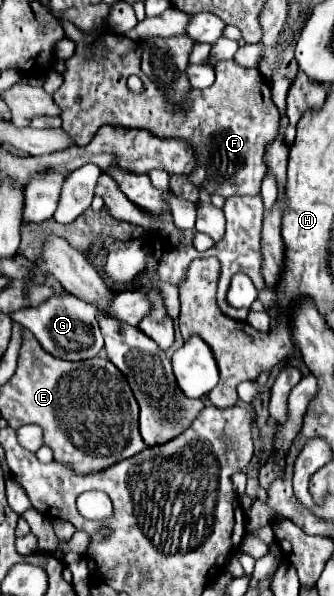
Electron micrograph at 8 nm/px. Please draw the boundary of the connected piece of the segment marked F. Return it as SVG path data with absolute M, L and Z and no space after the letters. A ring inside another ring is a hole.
M62 22L62 26L66 36L76 42L76 54L66 60L64 84L56 90L54 102L60 108L62 128L78 146L88 146L98 128L104 124L144 128L158 138L188 142L196 160L194 170L188 174L188 180L194 186L224 198L260 196L260 184L266 176L264 150L278 134L278 110L272 98L266 96L270 94L268 82L264 82L258 70L244 68L234 60L218 62L216 82L210 88L192 90L190 108L178 114L162 98L156 84L142 72L143 47L140 42L114 32L84 34L70 22ZM130 74L140 76L144 82L142 92L136 94L126 86L126 78Z

